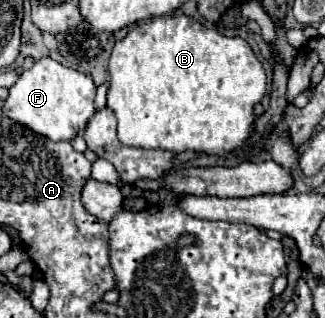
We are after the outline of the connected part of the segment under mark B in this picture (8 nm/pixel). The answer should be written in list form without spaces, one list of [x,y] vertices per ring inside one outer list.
[[[162,16],[142,24],[144,34],[128,34],[112,48],[108,74],[108,108],[118,118],[118,138],[126,146],[162,148],[168,152],[194,150],[226,156],[246,144],[254,132],[254,106],[266,94],[266,74],[250,44],[202,26],[190,16]]]

